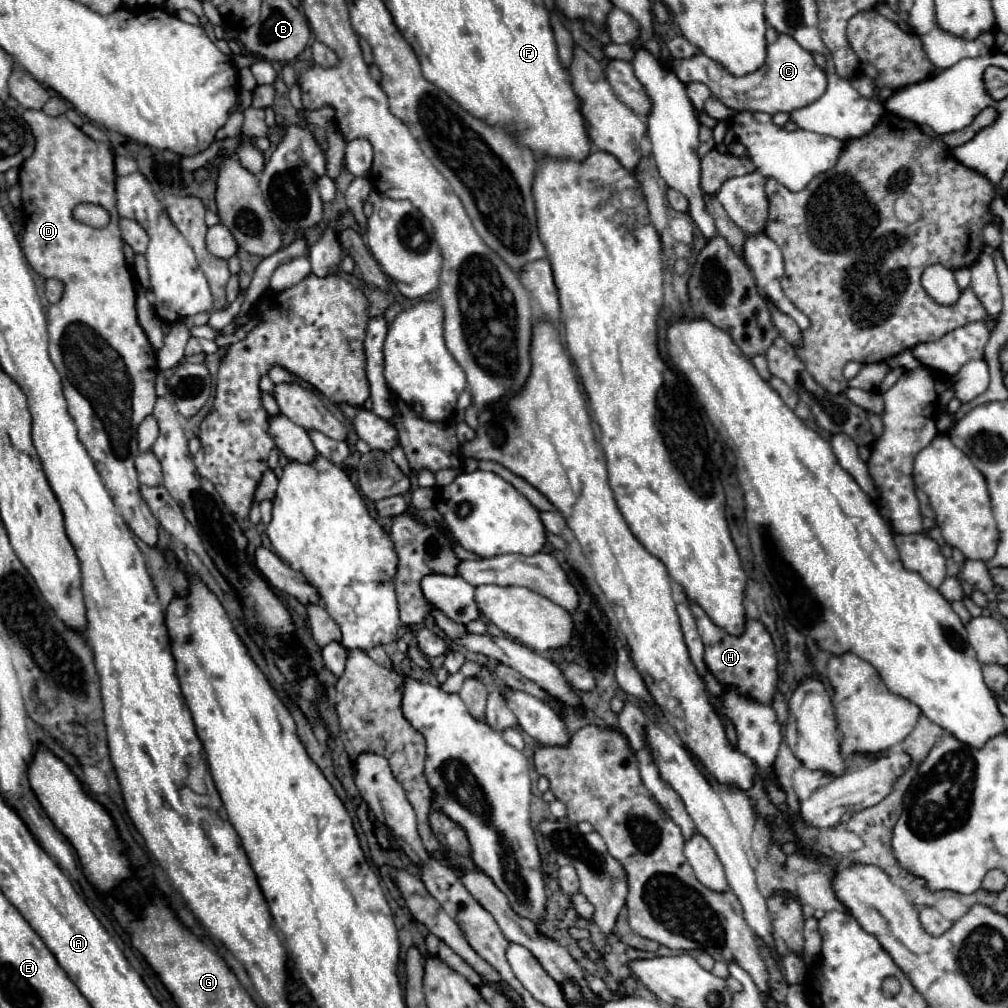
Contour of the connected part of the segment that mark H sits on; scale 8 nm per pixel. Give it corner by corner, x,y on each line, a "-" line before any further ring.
689,600
689,608
697,620
697,630
705,647
704,661
709,672
725,688
737,688
741,696
747,696
759,704
771,704
777,694
777,654
771,634
759,620
745,620
745,630
741,636
727,634
723,628
713,624
701,606

